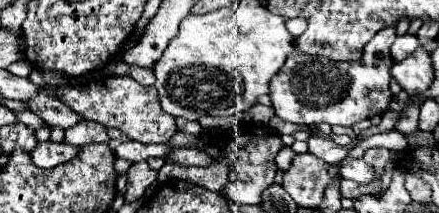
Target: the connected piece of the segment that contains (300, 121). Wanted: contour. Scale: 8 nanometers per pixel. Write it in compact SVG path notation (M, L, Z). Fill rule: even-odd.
M381 29L369 45L363 47L361 61L329 61L323 57L309 57L293 51L281 73L269 83L269 97L273 101L275 115L283 121L297 125L321 125L351 127L371 115L387 111L391 101L389 69L393 65L391 45L395 41L395 29Z

